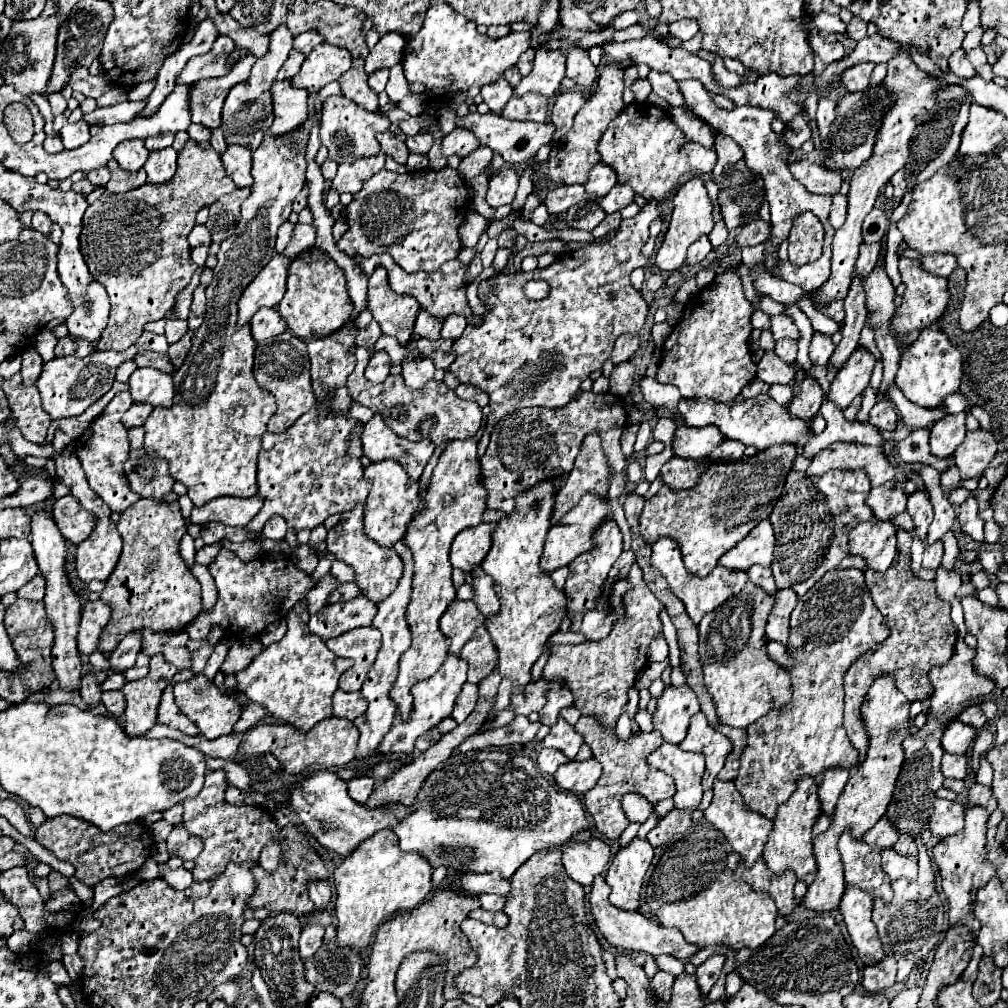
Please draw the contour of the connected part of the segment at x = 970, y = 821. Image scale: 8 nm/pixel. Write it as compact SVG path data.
M966 804L966 826L940 840L940 844L934 846L934 862L940 868L942 874L942 890L948 896L950 902L950 922L956 922L962 918L962 914L972 914L974 896L972 892L978 892L982 884L986 884L994 874L996 868L986 860L988 854L988 842L986 842L986 824L988 824L988 810L982 806L970 806Z

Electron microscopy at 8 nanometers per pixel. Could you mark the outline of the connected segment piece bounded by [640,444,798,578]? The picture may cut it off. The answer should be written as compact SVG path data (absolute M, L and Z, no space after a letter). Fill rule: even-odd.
M778 444L734 462L714 462L690 490L672 492L662 486L656 496L646 500L640 514L642 538L646 538L648 544L656 542L660 536L674 538L680 544L686 568L700 578L708 576L722 554L734 548L758 522L770 516L796 456L796 444Z

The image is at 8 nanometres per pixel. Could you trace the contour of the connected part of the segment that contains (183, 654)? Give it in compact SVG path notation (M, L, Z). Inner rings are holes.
M164 646L162 648L162 654L166 656L166 660L170 664L174 664L178 670L188 670L192 666L192 656L190 656L190 650L188 648L174 648L174 646Z

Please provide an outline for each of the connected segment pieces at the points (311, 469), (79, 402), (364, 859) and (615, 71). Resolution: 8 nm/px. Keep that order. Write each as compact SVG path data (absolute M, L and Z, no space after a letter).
M316 406L312 410L312 414L306 412L286 432L282 432L282 434L266 432L262 436L262 450L258 456L258 494L264 496L266 500L264 500L264 506L258 512L258 516L246 526L248 530L262 532L264 522L274 514L282 516L288 522L288 526L292 526L294 530L302 530L302 528L312 530L312 528L324 524L324 520L328 516L348 512L358 502L366 500L366 496L370 492L370 482L366 478L362 478L364 468L362 468L360 459L348 456L352 430L356 428L358 420L346 418L346 412L342 412L342 416L334 416L334 412L318 412L318 408L320 406Z
M144 331L138 341L126 352L94 352L88 354L86 358L76 358L76 356L66 356L66 358L54 358L44 364L44 370L36 382L40 396L42 396L42 408L52 420L60 418L72 418L80 416L86 408L90 408L96 400L100 400L114 384L116 370L122 362L130 360L138 352L153 351L161 354L168 352L168 342L165 335L153 334Z
M388 828L386 830L382 830L382 832L376 832L370 840L364 840L336 870L334 870L334 886L336 886L336 894L338 894L338 898L336 898L336 918L338 918L338 934L336 934L336 942L340 944L340 946L350 946L350 948L358 948L358 950L364 950L364 948L368 948L370 946L370 942L372 942L372 936L374 936L374 930L382 924L382 922L388 922L392 916L396 916L396 914L400 914L400 912L406 912L406 910L414 910L418 904L422 904L424 900L426 900L426 896L428 896L428 892L432 890L432 866L430 866L430 862L420 854L420 852L404 852L404 850L400 850L400 846L398 846L398 838L396 838L396 834L394 832L390 832Z
M608 64L602 68L598 86L594 96L580 108L580 112L574 118L574 126L570 132L556 142L556 148L552 148L550 160L548 160L548 176L552 178L554 184L586 184L586 176L594 164L598 164L598 140L602 138L602 132L606 132L610 120L622 112L624 102L622 102L622 92L624 92L624 72L626 68L618 68L618 64Z

